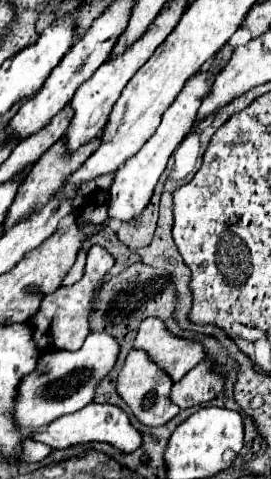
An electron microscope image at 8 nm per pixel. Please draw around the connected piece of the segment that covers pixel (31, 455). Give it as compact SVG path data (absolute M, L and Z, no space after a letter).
M24 441L24 457L20 457L20 461L38 463L48 455L50 455L50 449L46 445L40 445L40 443L34 443L34 441Z

